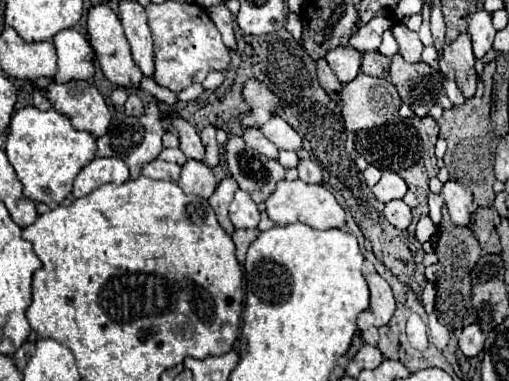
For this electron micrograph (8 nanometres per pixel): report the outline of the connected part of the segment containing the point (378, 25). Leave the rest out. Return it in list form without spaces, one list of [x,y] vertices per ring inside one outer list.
[[[373,17],[367,25],[361,25],[359,31],[349,39],[349,45],[355,47],[359,53],[365,51],[377,51],[381,45],[383,31],[391,25],[391,19],[387,17]]]

